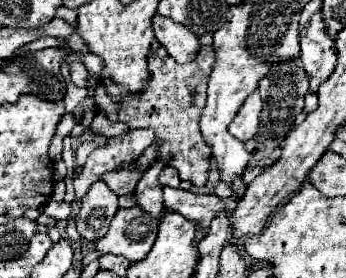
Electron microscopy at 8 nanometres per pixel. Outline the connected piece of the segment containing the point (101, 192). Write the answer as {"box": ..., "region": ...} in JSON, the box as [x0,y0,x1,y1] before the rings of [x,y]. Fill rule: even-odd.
{"box":[75,180,119,242],"region":[[[101,180],[93,182],[89,192],[83,198],[81,212],[75,218],[81,238],[93,242],[99,236],[105,236],[111,224],[111,218],[115,216],[117,210],[119,210],[117,194],[111,192],[105,182]]]}

